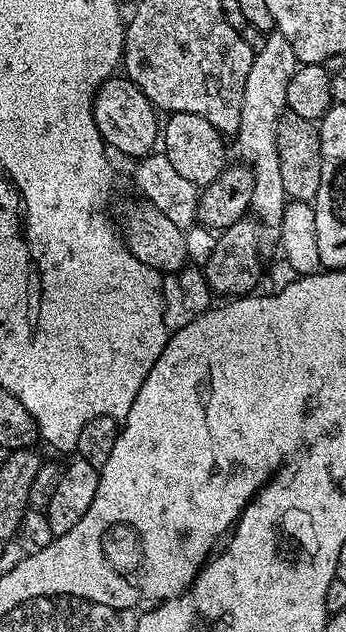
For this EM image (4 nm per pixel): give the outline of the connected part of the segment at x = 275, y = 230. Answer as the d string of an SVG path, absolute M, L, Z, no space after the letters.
M279 32L268 34L263 47L253 54L251 71L247 71L247 87L243 87L235 118L237 149L242 157L240 160L254 175L249 208L260 228L261 243L265 247L276 246L281 239L281 224L287 198L279 168L277 132L279 119L287 112L287 83L291 83L291 75L295 75L298 64L291 43L287 43L287 39L283 39Z

